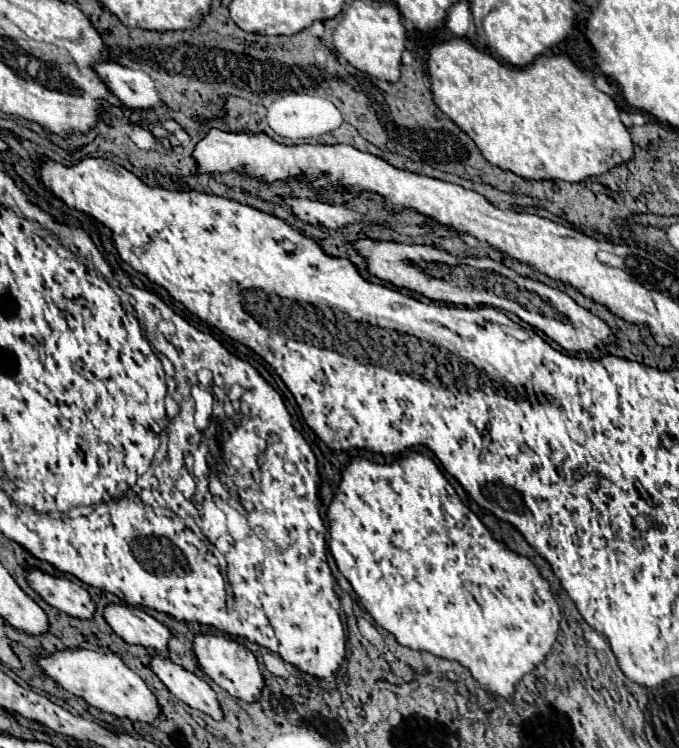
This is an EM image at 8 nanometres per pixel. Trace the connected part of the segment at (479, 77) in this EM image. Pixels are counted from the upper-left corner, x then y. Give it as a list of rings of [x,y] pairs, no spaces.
[[[452,38],[450,42],[444,42],[444,44],[438,44],[430,50],[430,58],[428,58],[428,76],[430,76],[430,84],[432,84],[432,96],[434,96],[434,102],[436,106],[450,118],[454,120],[472,140],[474,144],[478,146],[478,150],[482,152],[482,156],[502,168],[502,170],[510,170],[514,172],[516,176],[520,178],[526,178],[526,180],[564,180],[564,182],[582,182],[590,176],[600,176],[602,172],[610,170],[610,168],[616,168],[624,162],[630,162],[634,158],[634,144],[632,144],[632,138],[630,138],[630,132],[628,128],[622,124],[622,118],[620,118],[620,110],[616,106],[616,102],[600,92],[596,86],[594,86],[593,76],[589,71],[582,70],[568,58],[568,56],[538,56],[532,64],[528,64],[526,68],[516,68],[516,66],[510,66],[510,64],[504,64],[500,60],[496,60],[494,56],[490,54],[484,54],[480,50],[476,50],[470,42],[466,42],[464,38]]]

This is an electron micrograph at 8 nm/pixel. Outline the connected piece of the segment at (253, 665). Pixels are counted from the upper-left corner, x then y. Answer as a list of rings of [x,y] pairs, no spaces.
[[[200,632],[192,640],[192,648],[194,648],[196,660],[202,668],[202,672],[208,674],[218,686],[222,686],[228,694],[232,694],[236,698],[256,700],[256,696],[260,694],[260,688],[264,684],[264,678],[260,674],[260,668],[258,668],[258,662],[254,658],[254,654],[244,644],[232,640],[224,634]]]

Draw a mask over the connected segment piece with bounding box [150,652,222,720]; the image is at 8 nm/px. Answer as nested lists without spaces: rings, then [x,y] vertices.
[[[158,652],[152,654],[150,668],[176,698],[180,698],[182,702],[186,702],[188,706],[204,714],[210,714],[214,720],[222,718],[222,710],[216,700],[216,692],[208,686],[206,680],[198,678],[196,674],[182,668],[180,664],[174,664],[172,660],[162,658]]]

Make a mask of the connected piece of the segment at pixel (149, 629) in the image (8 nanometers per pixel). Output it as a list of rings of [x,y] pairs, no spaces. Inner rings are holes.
[[[126,604],[104,606],[104,620],[128,644],[140,644],[160,652],[168,650],[170,630],[146,614],[142,608]]]

